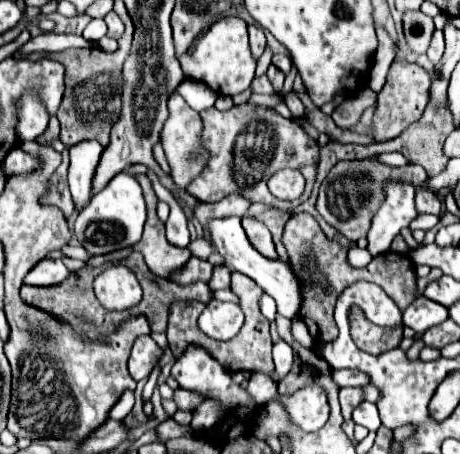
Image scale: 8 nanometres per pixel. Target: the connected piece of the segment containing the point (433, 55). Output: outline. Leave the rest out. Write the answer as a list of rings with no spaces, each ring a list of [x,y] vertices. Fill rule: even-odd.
[[[434,32],[432,44],[428,48],[428,58],[436,66],[442,60],[442,56],[444,56],[444,34],[442,32]]]

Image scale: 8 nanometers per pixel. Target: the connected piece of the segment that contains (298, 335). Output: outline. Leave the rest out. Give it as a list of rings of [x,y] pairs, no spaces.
[[[294,318],[294,320],[292,320],[292,338],[294,338],[298,344],[302,344],[304,348],[316,350],[316,346],[314,346],[314,340],[312,340],[312,336],[308,334],[308,328],[306,328],[306,324],[304,324],[300,318]]]

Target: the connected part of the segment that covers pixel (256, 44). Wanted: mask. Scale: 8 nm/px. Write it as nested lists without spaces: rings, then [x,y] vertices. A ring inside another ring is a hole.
[[[254,24],[248,26],[248,32],[250,32],[250,50],[252,50],[254,58],[260,58],[260,54],[262,54],[264,48],[266,48],[266,36],[264,36],[264,32],[262,32],[258,26],[254,26]]]

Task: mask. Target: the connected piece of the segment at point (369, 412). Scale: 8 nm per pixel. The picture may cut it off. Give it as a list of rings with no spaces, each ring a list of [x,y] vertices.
[[[363,401],[361,404],[358,404],[358,408],[354,408],[354,414],[352,414],[352,420],[372,432],[376,432],[380,428],[380,416],[378,416],[378,408],[376,404],[372,402]]]

